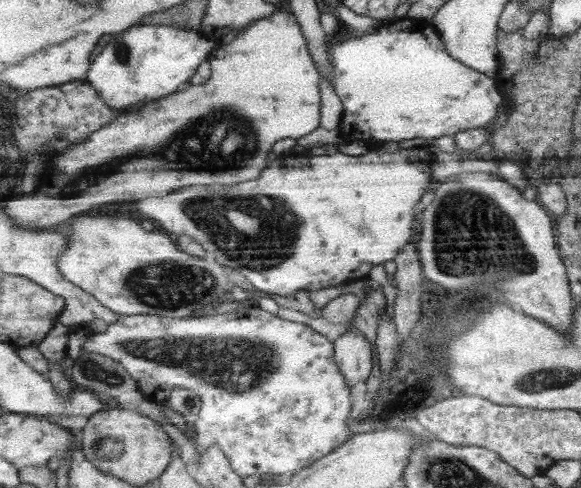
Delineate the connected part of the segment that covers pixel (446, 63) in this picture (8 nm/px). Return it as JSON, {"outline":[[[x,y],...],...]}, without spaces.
{"outline":[[[397,19],[381,24],[374,33],[361,33],[357,39],[333,39],[330,43],[334,90],[342,99],[345,114],[339,133],[344,141],[363,140],[399,142],[415,138],[427,141],[443,136],[483,128],[497,116],[497,106],[503,97],[495,86],[494,78],[471,69],[451,57],[442,44],[440,35],[429,21]]]}

